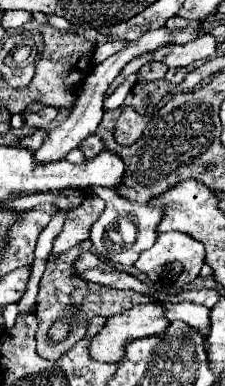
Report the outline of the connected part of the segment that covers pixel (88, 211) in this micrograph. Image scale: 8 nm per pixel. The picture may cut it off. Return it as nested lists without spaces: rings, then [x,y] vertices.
[[[84,201],[80,207],[68,211],[64,227],[62,227],[60,235],[54,239],[54,247],[52,247],[50,255],[52,257],[62,255],[70,247],[86,241],[90,237],[90,227],[94,225],[94,221],[100,217],[102,211],[104,211],[104,207],[96,205],[96,201]]]

